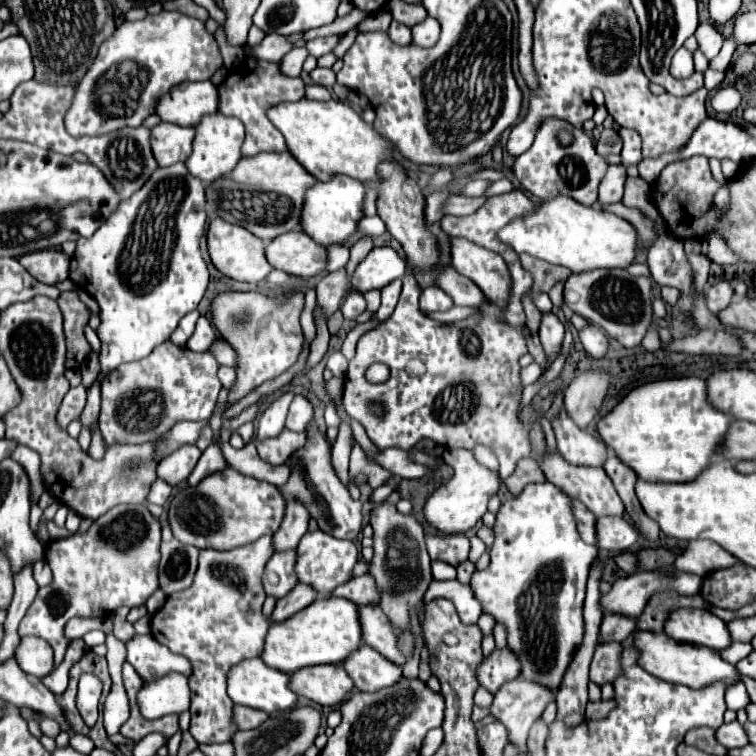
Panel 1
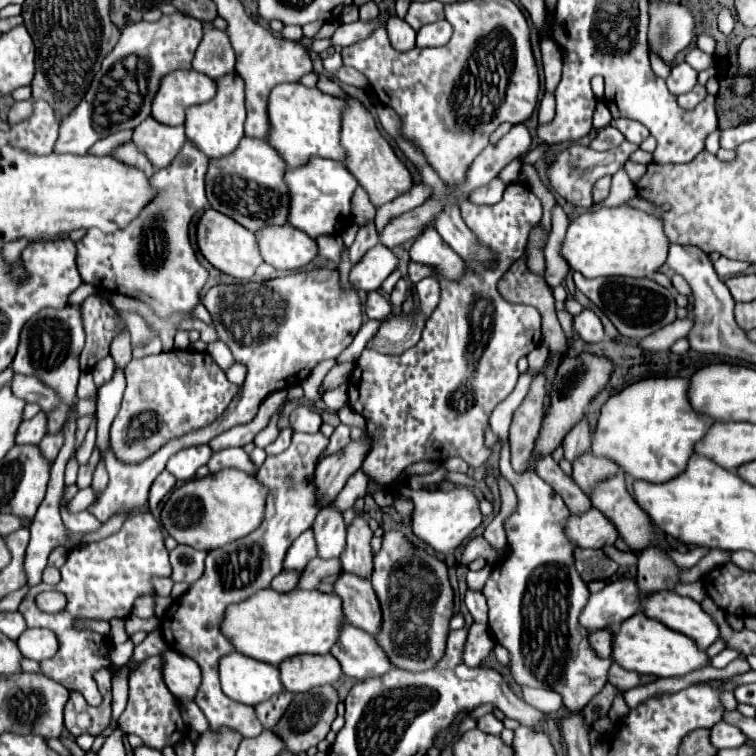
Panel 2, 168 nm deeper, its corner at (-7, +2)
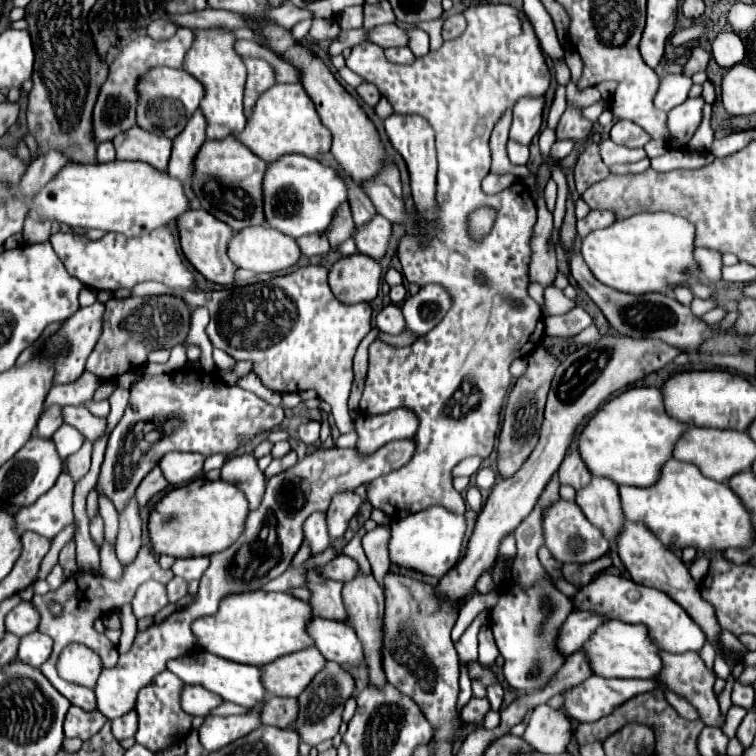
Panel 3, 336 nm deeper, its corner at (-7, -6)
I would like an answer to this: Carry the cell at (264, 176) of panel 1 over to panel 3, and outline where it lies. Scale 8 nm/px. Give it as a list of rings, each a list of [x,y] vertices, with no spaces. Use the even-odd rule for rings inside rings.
[[[234,136],[224,140],[206,140],[204,148],[196,154],[196,168],[192,174],[192,190],[200,206],[226,222],[232,230],[242,230],[246,226],[258,226],[264,222],[262,214],[262,178],[266,162],[252,154]]]

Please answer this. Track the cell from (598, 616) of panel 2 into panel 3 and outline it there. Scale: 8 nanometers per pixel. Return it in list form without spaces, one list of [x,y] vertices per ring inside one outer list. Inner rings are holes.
[[[572,612],[572,616],[568,616],[568,620],[564,620],[562,630],[560,630],[560,640],[556,640],[556,646],[560,648],[560,652],[564,652],[564,656],[570,656],[572,652],[580,650],[584,640],[590,638],[590,634],[602,624],[606,622],[604,616],[596,616],[592,612]]]

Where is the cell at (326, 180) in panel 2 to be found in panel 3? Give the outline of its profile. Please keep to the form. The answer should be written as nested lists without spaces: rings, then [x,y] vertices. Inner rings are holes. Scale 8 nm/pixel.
[[[282,156],[276,164],[268,164],[264,174],[264,224],[280,230],[290,238],[306,234],[322,234],[338,204],[346,200],[346,186],[340,174],[308,156]]]

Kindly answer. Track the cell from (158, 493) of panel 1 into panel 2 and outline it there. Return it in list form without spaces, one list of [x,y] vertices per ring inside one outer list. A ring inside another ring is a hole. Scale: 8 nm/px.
[[[164,470],[164,472],[154,480],[154,484],[152,484],[152,488],[150,488],[150,500],[148,500],[150,508],[156,508],[156,506],[164,500],[164,496],[172,492],[174,486],[176,486],[176,478],[174,478],[170,472]]]

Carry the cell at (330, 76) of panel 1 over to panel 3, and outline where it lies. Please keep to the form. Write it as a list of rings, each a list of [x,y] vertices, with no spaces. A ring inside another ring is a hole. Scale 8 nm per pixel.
[[[362,84],[362,86],[356,88],[356,92],[358,92],[358,96],[360,96],[370,108],[374,108],[374,106],[378,104],[378,100],[380,100],[380,92],[378,92],[378,88],[376,88],[374,84]]]

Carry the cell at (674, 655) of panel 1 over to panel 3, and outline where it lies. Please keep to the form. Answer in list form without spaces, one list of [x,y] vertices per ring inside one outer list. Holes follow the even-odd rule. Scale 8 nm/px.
[[[620,620],[604,622],[582,648],[592,664],[592,674],[606,678],[654,678],[662,670],[658,646],[650,640],[648,630],[642,624],[624,624]]]

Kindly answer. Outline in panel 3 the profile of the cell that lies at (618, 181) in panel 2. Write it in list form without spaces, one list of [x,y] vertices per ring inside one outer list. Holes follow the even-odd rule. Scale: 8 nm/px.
[[[592,210],[586,218],[578,220],[578,234],[580,234],[580,238],[584,238],[584,236],[588,236],[588,232],[606,228],[606,226],[610,226],[612,222],[614,222],[614,214],[612,214],[612,212]]]

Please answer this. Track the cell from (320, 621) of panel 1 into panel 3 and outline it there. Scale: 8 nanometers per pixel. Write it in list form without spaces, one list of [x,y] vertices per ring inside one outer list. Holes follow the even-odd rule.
[[[240,592],[236,596],[224,596],[216,614],[194,620],[192,632],[196,636],[196,646],[202,652],[210,652],[232,662],[262,666],[284,654],[312,646],[312,638],[306,634],[310,618],[310,604],[286,592]]]

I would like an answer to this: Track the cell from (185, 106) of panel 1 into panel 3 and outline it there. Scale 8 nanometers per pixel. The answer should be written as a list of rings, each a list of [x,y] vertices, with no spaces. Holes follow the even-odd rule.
[[[152,68],[152,72],[144,74],[138,80],[136,90],[140,92],[140,108],[136,108],[138,114],[136,124],[146,132],[166,136],[170,140],[184,130],[188,118],[194,114],[204,96],[204,86],[198,84],[194,76],[174,68]]]

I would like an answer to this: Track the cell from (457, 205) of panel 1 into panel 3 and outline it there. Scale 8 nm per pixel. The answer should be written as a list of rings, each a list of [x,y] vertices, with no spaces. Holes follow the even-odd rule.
[[[488,174],[484,180],[482,180],[482,190],[486,192],[486,194],[498,194],[498,192],[502,192],[504,188],[508,188],[512,182],[516,180],[516,176],[514,174]]]

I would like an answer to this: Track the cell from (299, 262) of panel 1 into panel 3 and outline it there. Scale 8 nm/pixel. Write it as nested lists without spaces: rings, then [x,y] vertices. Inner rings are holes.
[[[260,226],[246,228],[244,232],[232,232],[228,256],[236,268],[246,268],[260,274],[296,266],[300,248],[290,236],[284,236],[282,232],[268,226]]]

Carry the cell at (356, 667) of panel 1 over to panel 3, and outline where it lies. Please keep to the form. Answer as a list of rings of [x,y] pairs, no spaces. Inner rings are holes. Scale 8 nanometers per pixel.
[[[312,616],[312,626],[308,626],[308,634],[326,660],[334,660],[340,666],[366,666],[362,644],[350,624]]]

